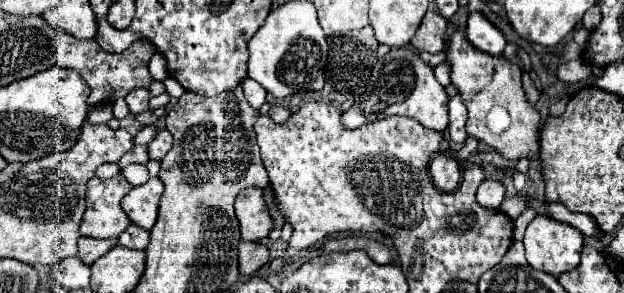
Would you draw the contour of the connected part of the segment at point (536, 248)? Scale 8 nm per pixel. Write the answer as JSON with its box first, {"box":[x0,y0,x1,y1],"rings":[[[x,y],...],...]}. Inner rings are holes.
{"box":[524,215,584,277],"rings":[[[538,215],[528,227],[524,235],[524,247],[526,247],[526,259],[528,263],[544,273],[550,273],[554,277],[574,269],[580,265],[580,253],[584,247],[584,235],[564,223],[558,223],[546,215]]]}

